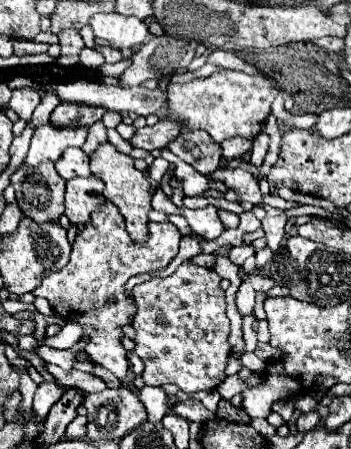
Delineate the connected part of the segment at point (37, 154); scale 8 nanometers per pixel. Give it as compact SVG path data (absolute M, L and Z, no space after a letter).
M51 124L39 126L31 138L31 148L27 152L25 164L39 166L43 162L57 162L65 148L83 146L85 138L85 128L55 128Z

